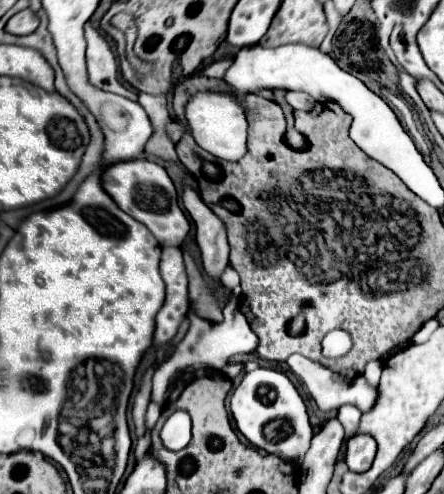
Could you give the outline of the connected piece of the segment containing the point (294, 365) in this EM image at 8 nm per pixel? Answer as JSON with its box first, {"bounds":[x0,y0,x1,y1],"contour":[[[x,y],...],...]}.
{"bounds":[286,354,378,413],"contour":[[[299,354],[291,355],[286,363],[290,370],[298,377],[298,379],[307,386],[309,394],[313,396],[313,400],[317,402],[319,408],[339,408],[341,404],[357,404],[357,407],[362,413],[368,412],[375,404],[375,400],[378,396],[378,388],[372,387],[363,380],[363,376],[357,376],[353,380],[347,380],[347,378],[341,378],[339,374],[327,370],[325,366],[317,364],[317,362],[311,362],[309,358],[301,356]]]}

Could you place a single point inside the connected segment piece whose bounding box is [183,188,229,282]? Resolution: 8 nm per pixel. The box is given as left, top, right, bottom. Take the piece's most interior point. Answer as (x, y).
(210, 236)

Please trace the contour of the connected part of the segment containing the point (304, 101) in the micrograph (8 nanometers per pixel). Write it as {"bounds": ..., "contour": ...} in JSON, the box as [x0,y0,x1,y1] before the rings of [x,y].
{"bounds":[287,92,315,112],"contour":[[[287,92],[287,102],[295,110],[303,110],[303,112],[309,112],[315,106],[315,98],[311,98],[305,92]]]}

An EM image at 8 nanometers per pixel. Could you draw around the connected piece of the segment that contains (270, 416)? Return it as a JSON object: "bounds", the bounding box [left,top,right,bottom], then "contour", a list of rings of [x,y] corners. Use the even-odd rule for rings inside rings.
{"bounds":[231,368,313,462],"contour":[[[257,368],[253,372],[247,372],[243,376],[241,384],[231,394],[231,414],[235,418],[239,432],[253,446],[257,446],[269,454],[275,454],[287,462],[297,462],[297,460],[301,462],[303,460],[303,456],[309,448],[313,430],[309,426],[305,402],[301,400],[299,392],[295,390],[291,380],[283,372],[277,372],[271,368]],[[275,418],[281,418],[281,436],[269,436],[267,438],[265,426]]]}

